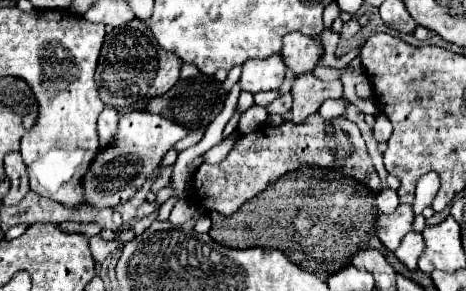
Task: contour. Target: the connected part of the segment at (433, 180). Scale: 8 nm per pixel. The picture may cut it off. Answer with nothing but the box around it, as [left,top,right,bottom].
[414,173,440,215]

